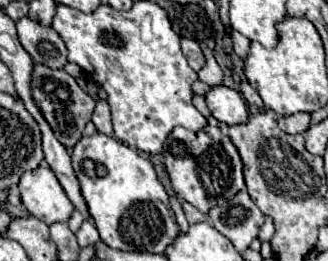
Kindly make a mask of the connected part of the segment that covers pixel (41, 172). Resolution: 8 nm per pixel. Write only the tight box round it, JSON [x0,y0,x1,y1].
[19,166,75,224]

